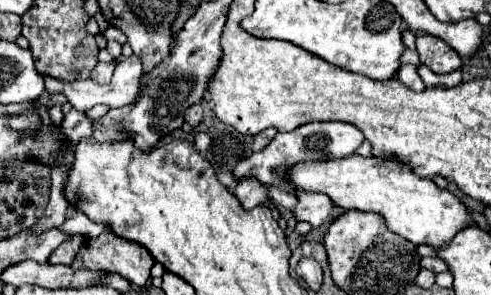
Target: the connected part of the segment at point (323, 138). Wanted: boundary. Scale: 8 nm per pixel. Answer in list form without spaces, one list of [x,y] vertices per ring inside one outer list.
[[[311,122],[311,124],[303,124],[291,132],[285,134],[277,134],[263,152],[255,152],[249,158],[241,160],[235,168],[233,168],[233,176],[235,178],[257,178],[259,182],[267,182],[267,184],[275,184],[279,188],[283,188],[289,194],[295,194],[295,188],[287,182],[285,178],[285,168],[293,166],[295,162],[305,162],[305,160],[333,160],[333,158],[345,158],[351,156],[363,142],[363,134],[359,134],[359,130],[351,124],[343,124],[343,122]]]

